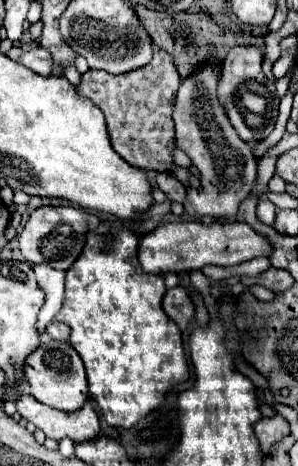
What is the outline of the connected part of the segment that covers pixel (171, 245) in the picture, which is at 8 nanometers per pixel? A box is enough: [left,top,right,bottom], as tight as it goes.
[138,223,274,273]

